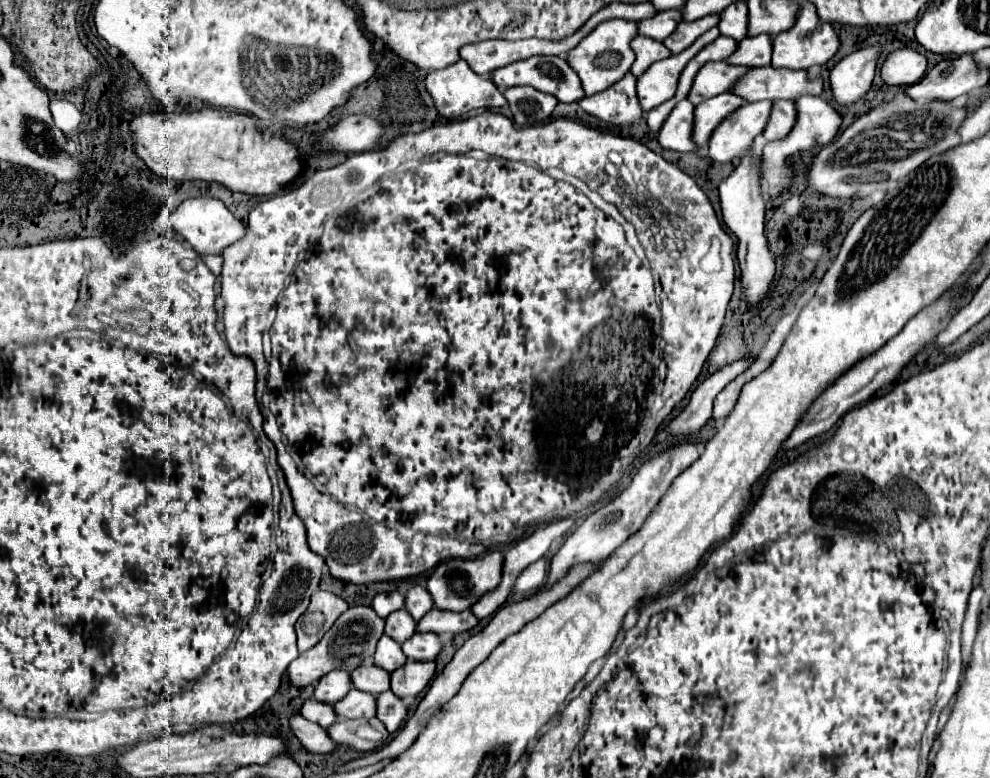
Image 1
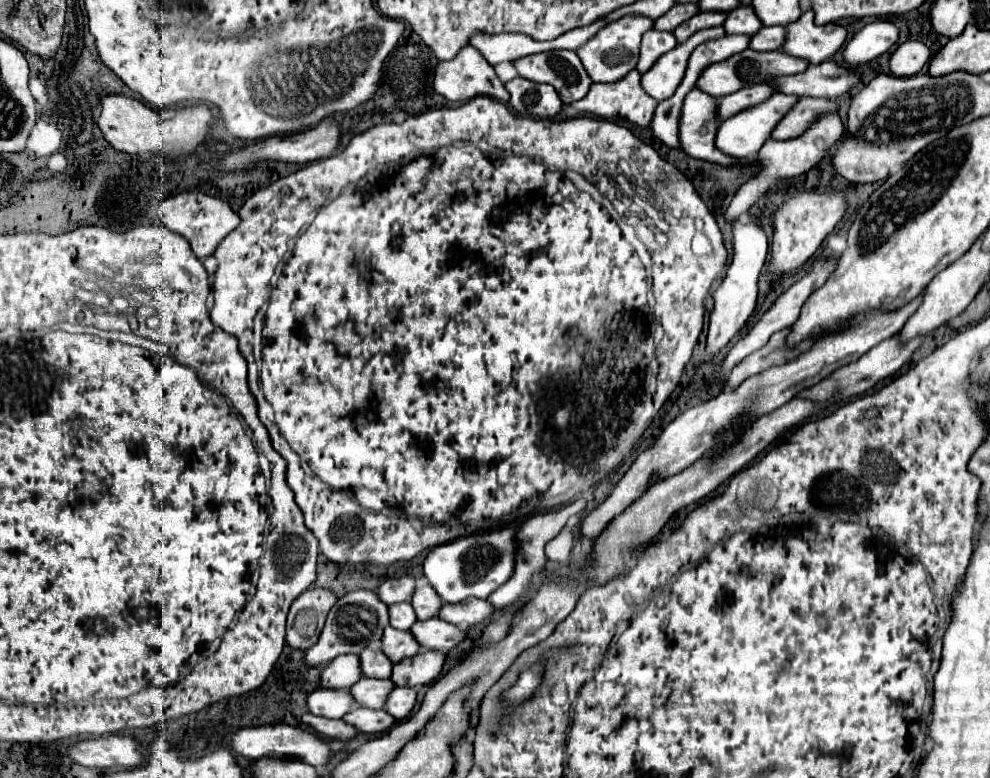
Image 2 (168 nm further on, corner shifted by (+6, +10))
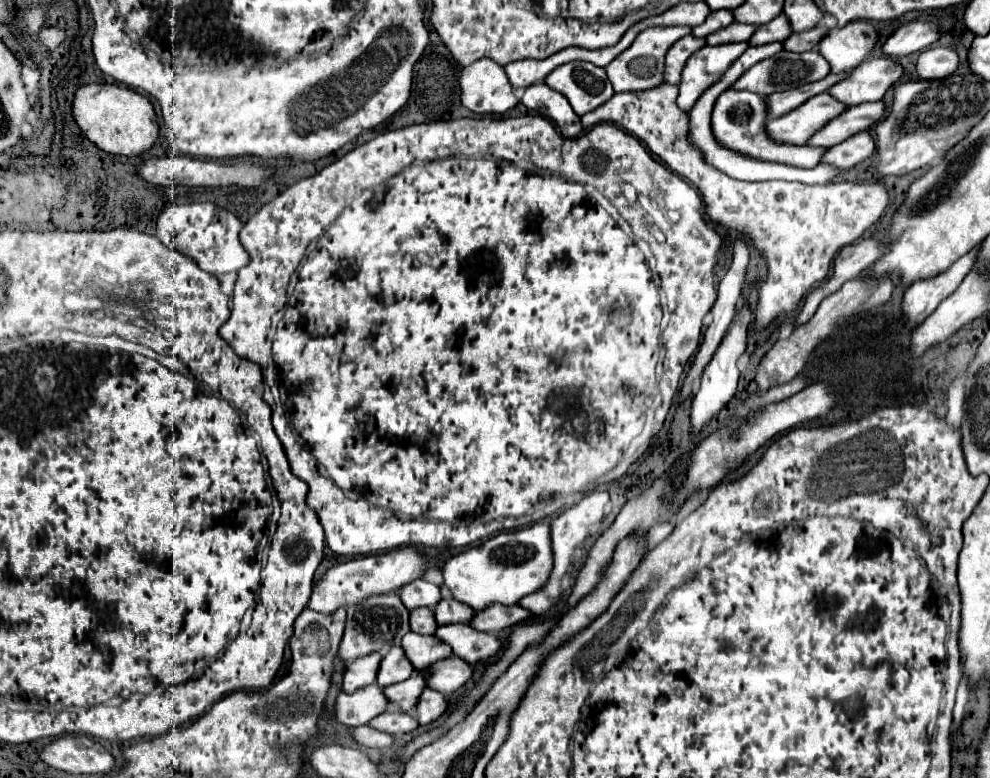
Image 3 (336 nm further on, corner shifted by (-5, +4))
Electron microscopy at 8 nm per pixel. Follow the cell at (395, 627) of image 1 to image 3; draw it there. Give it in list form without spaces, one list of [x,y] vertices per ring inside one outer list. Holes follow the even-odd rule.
[[[429,608],[411,610],[409,626],[411,626],[411,632],[417,632],[417,634],[433,634],[437,630],[437,622],[435,622],[433,610],[429,610]]]

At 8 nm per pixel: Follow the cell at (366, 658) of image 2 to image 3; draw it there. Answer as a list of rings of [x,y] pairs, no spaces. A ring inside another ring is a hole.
[[[393,646],[387,652],[387,656],[381,660],[381,666],[379,666],[379,672],[377,672],[377,684],[381,688],[385,688],[385,686],[407,680],[413,672],[415,672],[415,668],[405,658],[405,652],[401,650],[401,646]]]

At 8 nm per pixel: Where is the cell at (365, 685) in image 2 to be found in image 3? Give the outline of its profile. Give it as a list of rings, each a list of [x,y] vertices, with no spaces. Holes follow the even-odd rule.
[[[413,674],[411,678],[407,678],[405,682],[393,684],[393,686],[385,686],[383,694],[389,698],[391,704],[397,704],[403,712],[411,712],[417,704],[419,694],[425,690],[425,678],[423,674]]]

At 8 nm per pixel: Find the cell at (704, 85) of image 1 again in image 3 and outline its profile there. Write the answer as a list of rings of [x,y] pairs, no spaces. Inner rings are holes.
[[[783,50],[781,54],[775,54],[773,58],[757,62],[757,66],[749,68],[737,82],[733,82],[731,88],[733,90],[747,90],[747,92],[755,92],[759,96],[765,96],[765,94],[791,90],[791,88],[821,80],[827,74],[829,74],[829,62],[825,62],[825,58],[821,58],[821,54],[817,50],[803,52],[803,54],[793,54],[793,52]]]

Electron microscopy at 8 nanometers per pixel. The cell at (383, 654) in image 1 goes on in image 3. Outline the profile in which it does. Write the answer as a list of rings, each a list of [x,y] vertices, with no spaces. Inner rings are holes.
[[[415,632],[405,634],[405,638],[401,640],[401,646],[403,646],[405,656],[409,658],[409,662],[413,664],[415,670],[427,668],[433,662],[447,658],[451,654],[451,648],[445,642],[441,642],[439,638],[421,636],[421,634],[415,634]]]

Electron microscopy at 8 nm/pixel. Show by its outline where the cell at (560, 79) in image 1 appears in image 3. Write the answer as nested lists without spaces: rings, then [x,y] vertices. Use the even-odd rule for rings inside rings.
[[[589,62],[561,64],[549,78],[545,78],[545,84],[567,96],[579,116],[595,110],[613,96],[613,86],[607,80],[605,70]]]

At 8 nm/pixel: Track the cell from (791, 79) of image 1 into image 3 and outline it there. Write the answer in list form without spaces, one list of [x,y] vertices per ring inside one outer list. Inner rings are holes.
[[[887,56],[867,58],[851,70],[841,82],[833,84],[827,94],[837,98],[847,106],[855,106],[861,102],[877,102],[885,96],[887,88],[893,86],[903,74],[901,64],[893,62]]]

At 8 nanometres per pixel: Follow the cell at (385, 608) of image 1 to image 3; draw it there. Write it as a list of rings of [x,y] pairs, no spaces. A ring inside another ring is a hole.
[[[423,578],[405,584],[399,590],[399,596],[401,596],[407,610],[413,610],[413,608],[419,608],[419,606],[427,606],[427,608],[433,610],[437,606],[437,602],[441,600],[439,586],[423,580]]]

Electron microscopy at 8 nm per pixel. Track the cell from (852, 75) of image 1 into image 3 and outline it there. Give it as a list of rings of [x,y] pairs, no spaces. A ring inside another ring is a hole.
[[[911,22],[895,30],[885,44],[881,46],[885,56],[907,56],[913,52],[921,52],[939,40],[939,26],[933,22]]]

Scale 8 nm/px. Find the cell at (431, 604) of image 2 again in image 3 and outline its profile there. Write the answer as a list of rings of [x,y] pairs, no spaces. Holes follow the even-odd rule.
[[[441,600],[435,606],[435,620],[439,626],[443,624],[457,624],[457,622],[469,622],[473,616],[473,610],[469,606],[457,602],[457,600]]]

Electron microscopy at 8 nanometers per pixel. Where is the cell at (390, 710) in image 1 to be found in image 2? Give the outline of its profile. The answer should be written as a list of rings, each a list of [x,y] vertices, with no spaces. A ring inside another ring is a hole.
[[[394,688],[390,694],[390,700],[386,702],[386,710],[396,718],[404,720],[410,716],[410,712],[416,706],[416,690],[414,688]]]

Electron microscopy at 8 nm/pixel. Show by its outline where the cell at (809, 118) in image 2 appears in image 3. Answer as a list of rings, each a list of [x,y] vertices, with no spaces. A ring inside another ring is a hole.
[[[865,102],[865,104],[849,106],[843,114],[829,120],[821,130],[817,130],[817,134],[813,134],[813,138],[809,138],[807,146],[831,148],[857,132],[869,130],[875,122],[881,120],[883,110],[885,110],[883,102],[869,102],[869,104]]]

